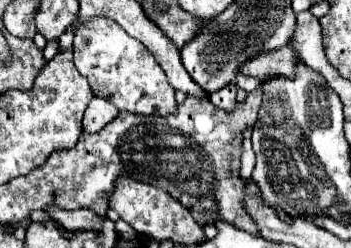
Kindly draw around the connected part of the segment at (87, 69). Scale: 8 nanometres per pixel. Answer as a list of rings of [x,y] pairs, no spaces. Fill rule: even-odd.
[[[93,18],[89,22],[81,22],[75,40],[73,40],[75,66],[89,80],[91,90],[113,102],[119,110],[127,110],[143,116],[169,116],[177,112],[175,90],[165,80],[165,72],[149,54],[149,50],[129,36],[115,20],[109,18]]]

